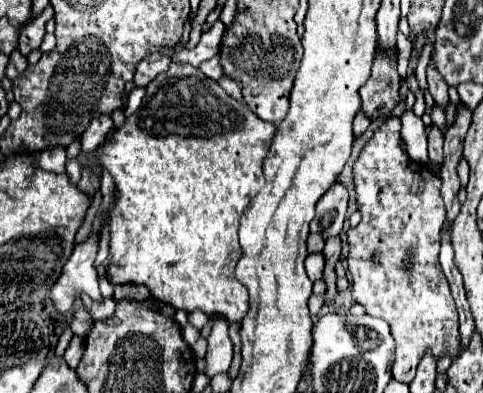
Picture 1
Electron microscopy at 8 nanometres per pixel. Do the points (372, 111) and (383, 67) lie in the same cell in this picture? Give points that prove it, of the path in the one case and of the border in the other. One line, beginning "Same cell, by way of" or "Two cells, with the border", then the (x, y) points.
Same cell, by way of (367, 103)

